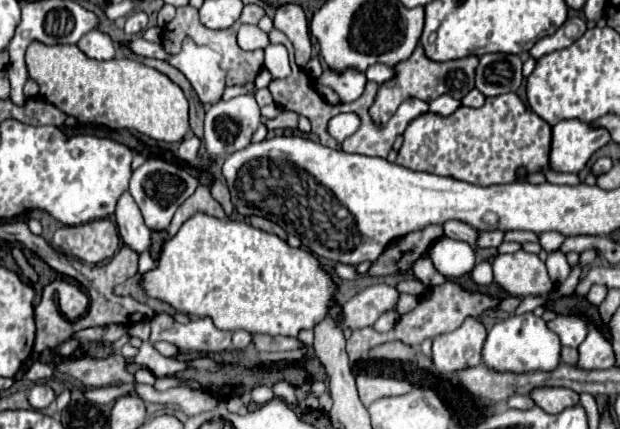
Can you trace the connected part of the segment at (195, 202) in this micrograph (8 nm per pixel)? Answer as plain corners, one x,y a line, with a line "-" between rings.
200,186
200,188
194,192
194,196
190,196
190,198
178,208
176,216
172,218
172,224
168,226
168,234
174,236
174,234
180,230
180,226
182,226
188,218
192,218
192,214
198,214
198,212
204,212
204,214
214,216
214,218
226,218
222,206
212,198
210,190
208,190
206,186

